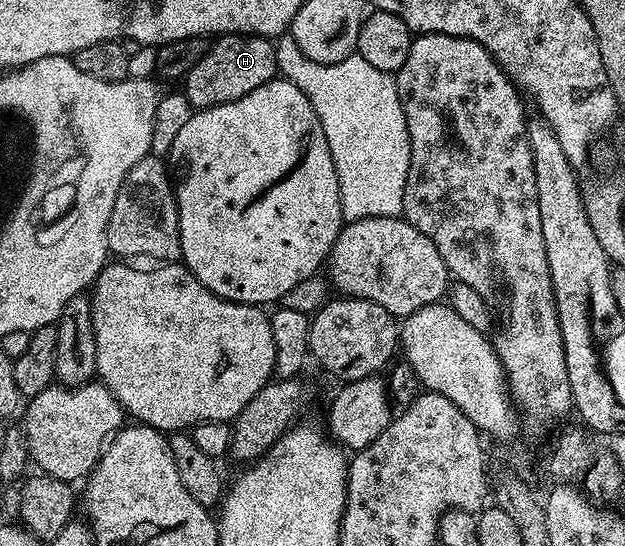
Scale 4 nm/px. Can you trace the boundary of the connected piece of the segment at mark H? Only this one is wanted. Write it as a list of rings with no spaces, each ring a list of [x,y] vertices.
[[[222,35],[209,46],[207,53],[182,80],[182,94],[194,109],[226,105],[246,97],[258,85],[277,78],[276,49],[271,38],[262,35]]]

